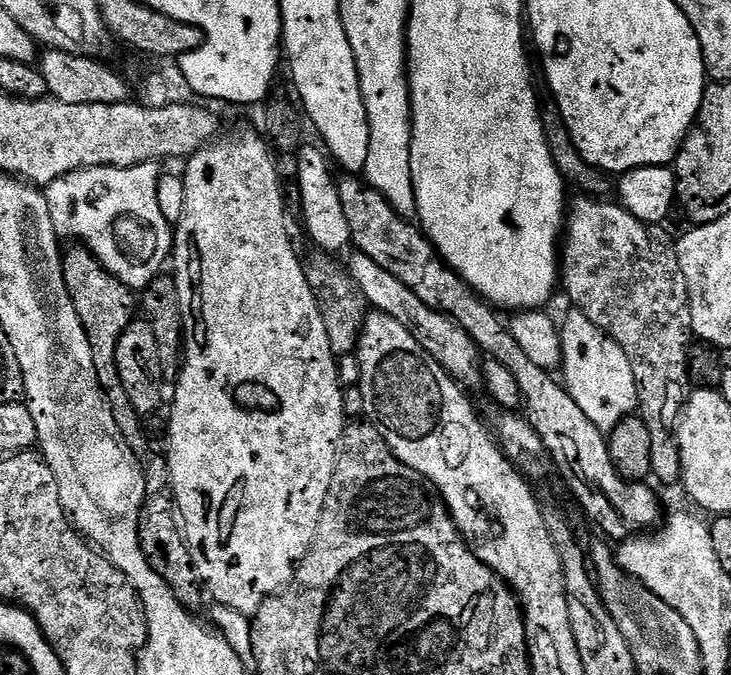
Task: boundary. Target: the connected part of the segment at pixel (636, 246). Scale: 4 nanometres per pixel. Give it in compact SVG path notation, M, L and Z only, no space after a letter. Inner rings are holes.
M576 198L580 200L571 201L570 211L567 213L566 235L562 240L562 288L568 291L568 296L572 299L571 307L577 312L586 314L594 326L603 328L613 340L618 342L618 346L630 358L630 366L634 370L636 379L636 394L639 400L638 408L642 413L646 426L650 426L650 462L652 463L652 476L660 479L664 484L681 483L682 458L680 457L680 445L676 443L673 429L668 429L668 420L664 416L679 417L682 406L687 404L690 389L693 387L692 379L688 376L688 349L694 343L694 333L692 331L692 315L690 314L690 294L686 286L686 274L682 274L682 266L678 266L678 254L674 236L667 232L667 227L658 224L647 224L638 219L634 214L630 214L627 208L619 202L607 204L609 201L604 198Z

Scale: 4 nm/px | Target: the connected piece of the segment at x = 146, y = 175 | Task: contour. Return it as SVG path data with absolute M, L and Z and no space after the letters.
M159 163L136 164L133 168L80 168L47 185L50 218L54 218L56 234L73 236L73 241L88 248L128 288L143 290L155 276L161 275L164 263L174 252L174 232L158 206L158 182L162 175Z

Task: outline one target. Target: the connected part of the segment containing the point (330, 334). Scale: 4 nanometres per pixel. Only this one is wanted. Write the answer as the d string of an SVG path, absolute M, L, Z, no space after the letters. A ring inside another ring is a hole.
M321 251L303 259L304 273L315 302L318 303L319 313L322 314L322 322L325 323L326 336L330 339L331 352L338 358L357 351L361 330L364 328L365 319L368 317L370 305L362 288L354 282L354 278L348 272L347 267L340 265L331 255Z

